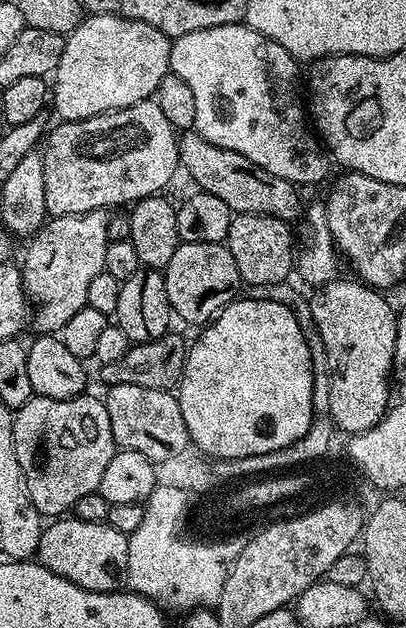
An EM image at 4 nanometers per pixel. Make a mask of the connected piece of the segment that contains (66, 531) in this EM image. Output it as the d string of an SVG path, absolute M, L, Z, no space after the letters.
M59 517L48 522L39 534L37 559L45 569L57 573L57 577L65 577L65 581L73 581L73 585L81 585L81 589L97 593L121 591L127 582L127 538L108 522L94 523L74 517Z

